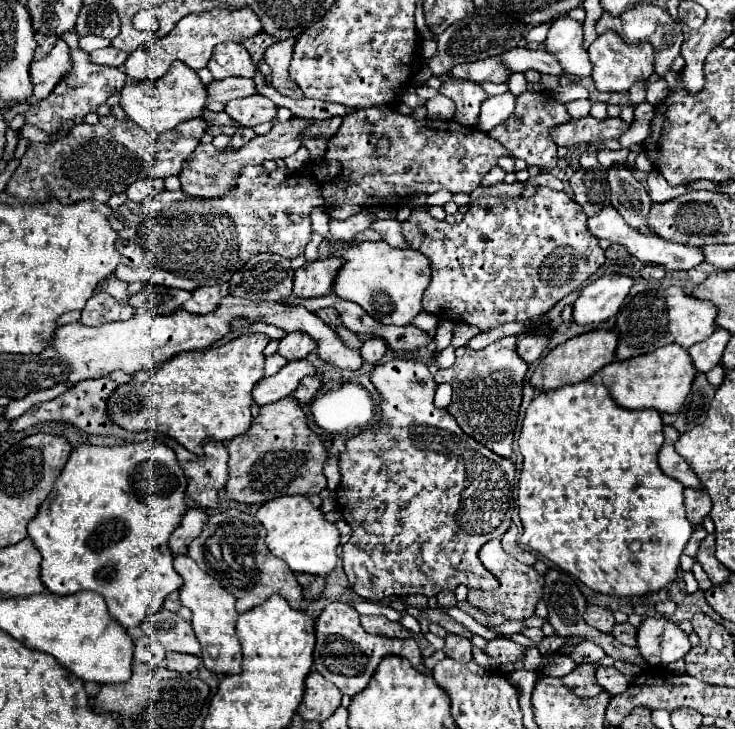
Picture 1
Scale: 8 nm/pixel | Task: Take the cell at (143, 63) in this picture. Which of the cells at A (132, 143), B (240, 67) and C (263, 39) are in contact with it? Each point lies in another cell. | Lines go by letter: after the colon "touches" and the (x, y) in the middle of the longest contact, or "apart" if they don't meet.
A: apart
B: touches (218, 44)
C: touches (252, 36)

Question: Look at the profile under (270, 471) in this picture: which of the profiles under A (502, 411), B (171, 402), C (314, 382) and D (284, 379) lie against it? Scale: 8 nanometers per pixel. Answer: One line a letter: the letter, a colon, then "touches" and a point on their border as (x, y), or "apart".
A: apart
B: touches (241, 434)
C: touches (298, 400)
D: touches (277, 400)

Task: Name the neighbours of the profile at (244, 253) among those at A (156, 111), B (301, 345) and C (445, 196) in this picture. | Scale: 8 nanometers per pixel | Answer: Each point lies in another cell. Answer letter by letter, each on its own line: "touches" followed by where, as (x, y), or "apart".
A: apart
B: apart
C: touches (442, 188)

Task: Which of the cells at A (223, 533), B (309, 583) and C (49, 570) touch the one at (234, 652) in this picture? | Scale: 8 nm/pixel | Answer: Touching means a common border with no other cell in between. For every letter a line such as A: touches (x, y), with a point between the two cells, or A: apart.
A: touches (216, 581)
B: apart
C: touches (177, 572)

